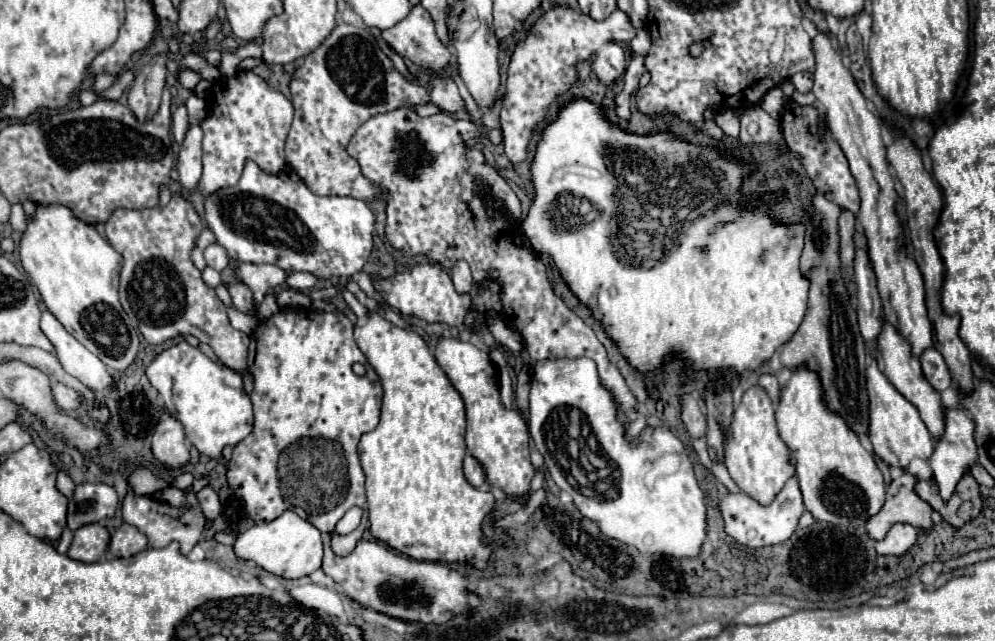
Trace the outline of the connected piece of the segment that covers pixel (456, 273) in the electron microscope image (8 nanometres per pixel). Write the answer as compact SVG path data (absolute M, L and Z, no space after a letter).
M465 260L455 262L455 266L451 268L451 278L453 278L453 284L455 284L457 292L469 292L473 288L471 270L469 270L469 264Z

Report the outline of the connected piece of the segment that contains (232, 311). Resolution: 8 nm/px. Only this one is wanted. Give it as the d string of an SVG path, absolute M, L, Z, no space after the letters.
M229 308L227 314L229 314L231 326L233 326L235 330L239 330L239 332L245 332L245 334L251 334L251 332L257 328L257 324L259 324L259 320L257 320L255 314L239 312L237 308Z

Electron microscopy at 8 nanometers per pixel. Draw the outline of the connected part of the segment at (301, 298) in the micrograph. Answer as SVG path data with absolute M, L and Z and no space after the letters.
M295 290L279 292L277 302L279 302L279 308L307 308L307 306L311 306L309 296L301 294L301 292L295 292Z

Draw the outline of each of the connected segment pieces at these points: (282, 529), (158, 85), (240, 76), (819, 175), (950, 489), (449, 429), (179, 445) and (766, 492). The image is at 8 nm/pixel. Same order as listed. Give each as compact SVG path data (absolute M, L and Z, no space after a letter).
M287 510L279 518L271 522L259 522L247 532L237 536L235 542L235 554L243 560L251 560L257 566L265 568L271 574L283 576L283 578L303 578L311 572L321 568L323 558L323 544L321 544L321 532L295 512Z
M161 54L151 56L145 68L137 72L135 82L127 94L127 106L137 118L137 122L151 120L159 110L165 78L167 68L165 68L165 56Z
M237 70L233 78L221 80L213 84L205 96L207 102L207 116L199 122L203 128L203 176L199 180L199 192L203 198L209 194L235 186L241 178L241 172L245 168L247 160L253 160L265 174L279 174L285 168L285 138L293 120L293 104L275 88L271 88L261 76L257 76L251 70Z
M789 101L790 108L785 108L781 116L781 126L783 126L783 136L789 144L789 148L801 156L801 164L807 172L807 176L813 180L815 188L819 194L823 194L827 200L835 202L839 208L845 208L857 216L861 198L859 198L859 188L857 182L849 170L849 162L839 148L839 144L833 140L831 132L825 128L821 130L821 122L825 124L826 114L823 108L798 108L794 101Z
M945 408L943 412L945 412L945 430L943 430L943 436L939 440L935 440L935 450L927 462L933 470L933 478L939 486L941 498L949 500L951 494L955 492L955 486L961 480L961 476L977 462L975 460L977 448L975 448L975 440L973 440L975 424L973 424L971 416L967 416L967 412L963 412L963 408Z
M371 314L367 324L355 326L355 342L375 368L383 384L381 416L375 430L361 436L359 460L365 474L365 490L371 534L415 560L433 562L469 562L475 568L485 568L491 548L481 544L481 522L493 510L495 498L491 492L471 488L463 476L465 458L465 406L459 392L451 386L425 340L417 332L397 328L381 314Z
M165 408L153 432L153 456L173 468L181 468L189 462L189 450L185 446L183 424L173 418Z
M751 386L749 390L745 390L727 428L723 446L723 464L727 466L729 476L737 482L743 492L755 496L755 500L759 500L761 504L769 504L781 492L785 482L795 474L795 466L789 462L791 452L777 432L775 406L761 386Z

